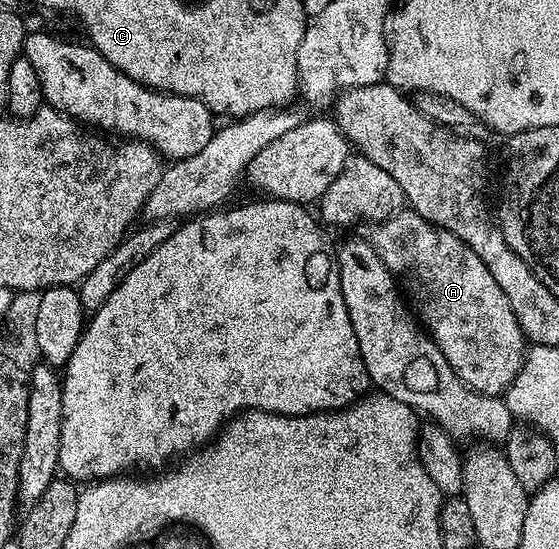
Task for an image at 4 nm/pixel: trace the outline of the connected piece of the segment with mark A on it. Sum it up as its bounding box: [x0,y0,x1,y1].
[369,208,525,395]

